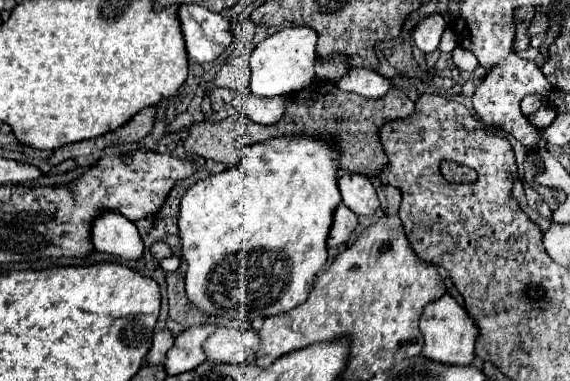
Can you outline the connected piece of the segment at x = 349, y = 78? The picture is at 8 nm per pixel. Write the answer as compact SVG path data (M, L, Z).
M366 68L349 69L335 84L336 86L351 86L351 90L356 90L358 95L366 95L366 97L382 97L390 89L390 81L386 77Z

